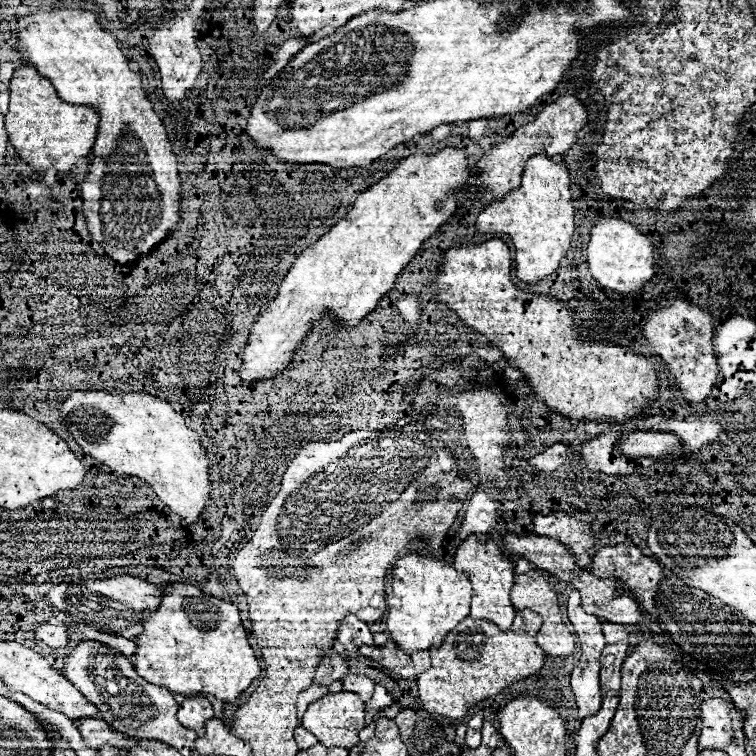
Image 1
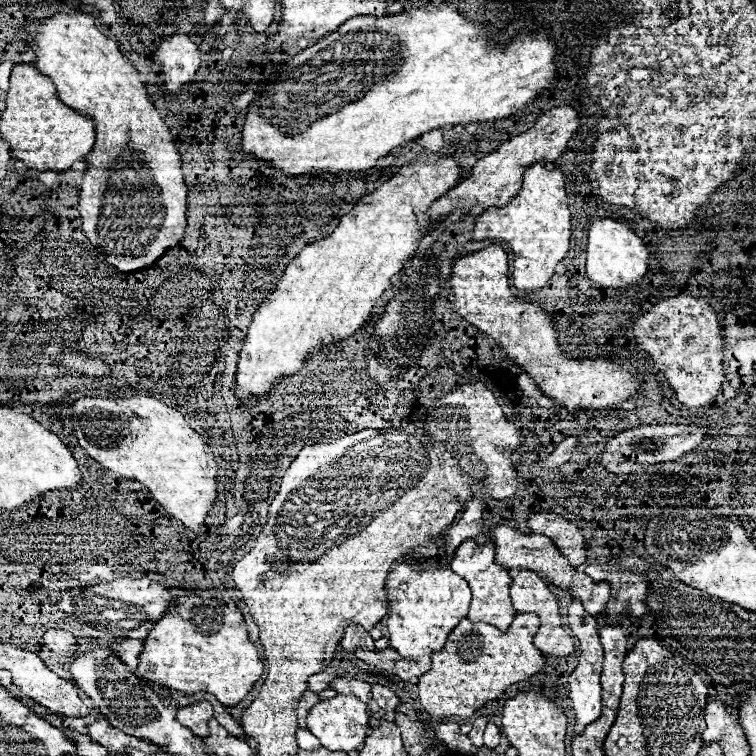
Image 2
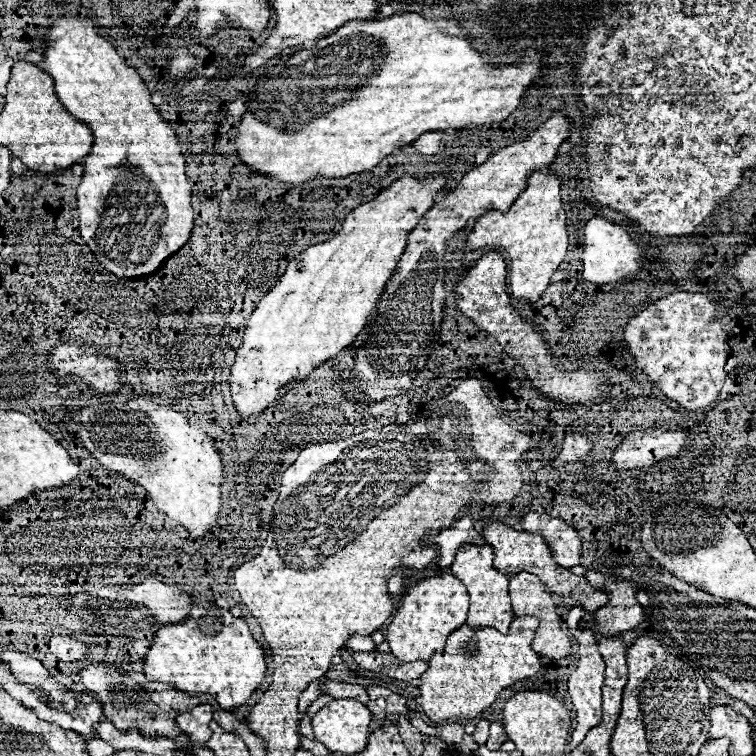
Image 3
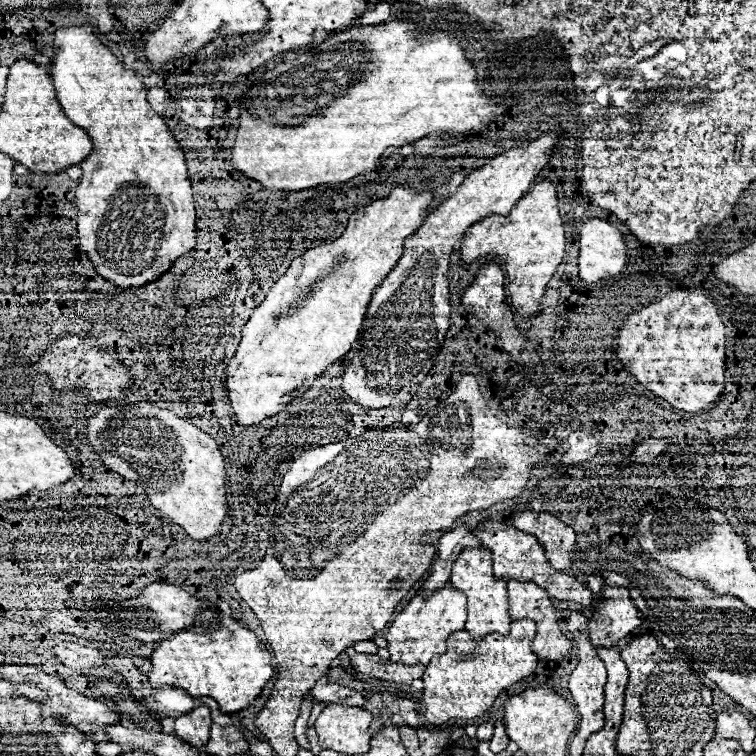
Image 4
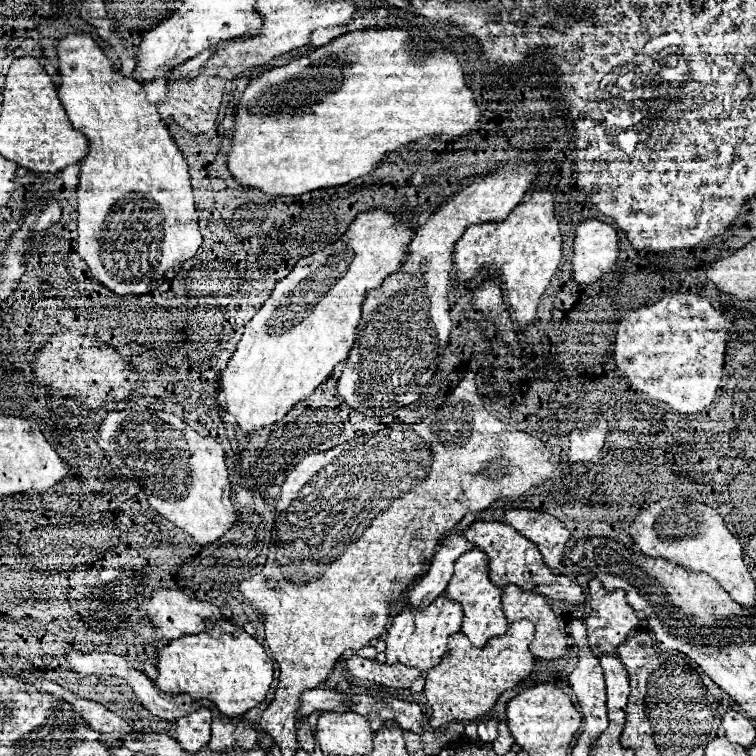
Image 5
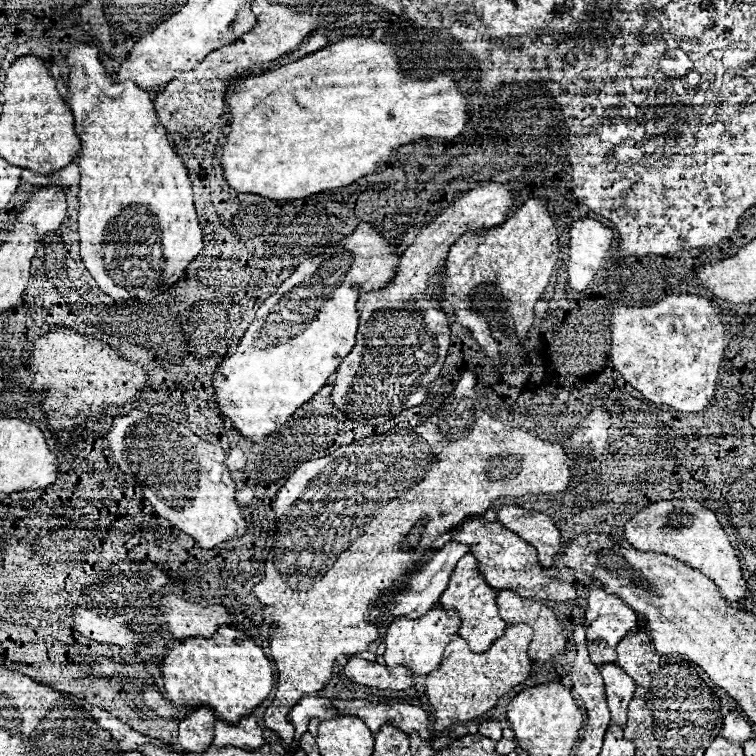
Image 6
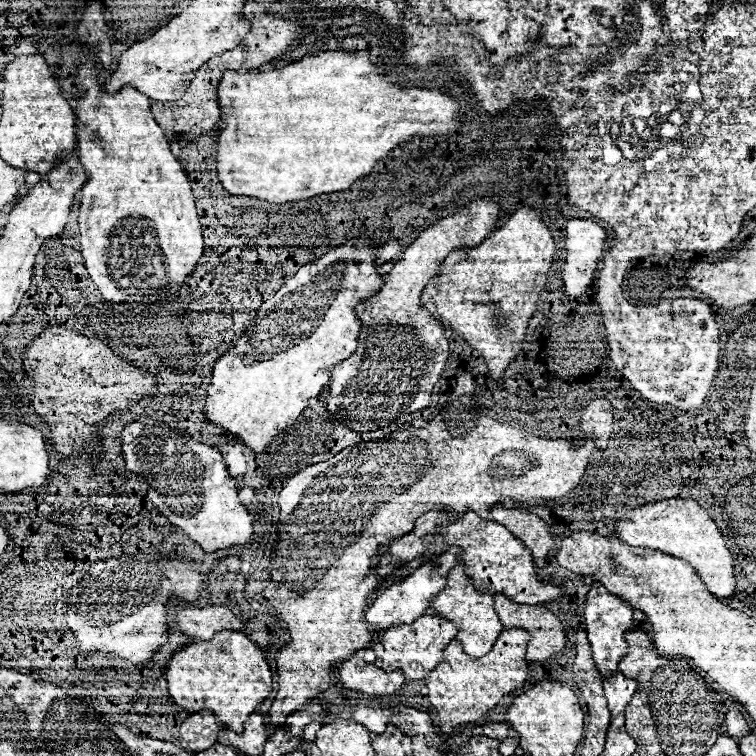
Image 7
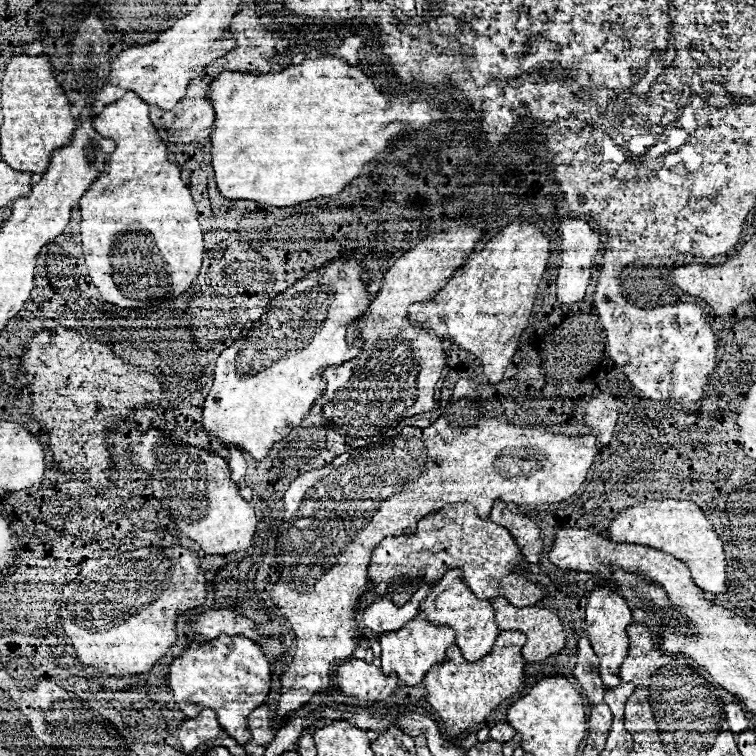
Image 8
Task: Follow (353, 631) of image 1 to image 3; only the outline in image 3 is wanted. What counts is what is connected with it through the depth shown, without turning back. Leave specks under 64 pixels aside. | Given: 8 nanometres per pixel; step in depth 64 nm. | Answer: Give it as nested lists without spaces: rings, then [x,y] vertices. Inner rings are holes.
[[[356,634],[356,636],[350,636],[348,638],[346,648],[348,650],[354,650],[354,652],[372,652],[372,650],[376,650],[376,644],[374,644],[374,640],[370,636]]]

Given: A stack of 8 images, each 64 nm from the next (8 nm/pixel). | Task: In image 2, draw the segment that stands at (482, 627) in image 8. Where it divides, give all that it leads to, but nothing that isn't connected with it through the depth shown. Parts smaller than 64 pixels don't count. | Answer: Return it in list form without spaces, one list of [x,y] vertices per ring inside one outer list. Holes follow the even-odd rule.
[[[466,540],[464,544],[458,546],[450,568],[460,574],[472,588],[472,604],[470,604],[470,612],[468,612],[468,620],[472,622],[486,622],[492,624],[500,630],[508,630],[508,626],[512,624],[514,616],[518,614],[516,610],[512,610],[512,602],[508,596],[512,578],[508,574],[508,570],[500,568],[500,564],[496,564],[494,560],[494,546],[492,544],[476,544],[474,540]]]

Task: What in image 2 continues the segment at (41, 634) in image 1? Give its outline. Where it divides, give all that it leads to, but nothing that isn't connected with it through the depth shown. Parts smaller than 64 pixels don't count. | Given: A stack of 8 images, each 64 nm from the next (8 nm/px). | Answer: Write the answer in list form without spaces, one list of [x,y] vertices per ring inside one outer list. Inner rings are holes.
[[[48,628],[44,632],[44,644],[52,650],[58,652],[62,656],[76,656],[80,652],[80,644],[78,640],[72,636],[72,632],[68,630],[60,630],[60,628]]]

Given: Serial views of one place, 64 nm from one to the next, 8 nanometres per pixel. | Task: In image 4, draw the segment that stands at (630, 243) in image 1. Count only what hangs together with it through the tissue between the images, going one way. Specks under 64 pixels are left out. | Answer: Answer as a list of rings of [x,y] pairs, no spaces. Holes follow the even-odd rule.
[[[590,218],[580,230],[580,278],[600,282],[618,276],[628,266],[624,234],[608,220]]]

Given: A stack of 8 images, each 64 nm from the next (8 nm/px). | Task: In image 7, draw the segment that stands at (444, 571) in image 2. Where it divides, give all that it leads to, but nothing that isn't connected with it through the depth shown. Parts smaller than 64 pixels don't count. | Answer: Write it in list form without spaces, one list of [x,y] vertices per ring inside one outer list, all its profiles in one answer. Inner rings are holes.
[[[426,614],[412,624],[400,624],[400,626],[388,628],[382,634],[382,644],[384,644],[382,668],[388,672],[400,668],[408,680],[426,678],[428,672],[434,670],[436,664],[442,662],[442,652],[448,646],[448,642],[456,638],[456,634],[458,634],[456,626],[438,614]]]

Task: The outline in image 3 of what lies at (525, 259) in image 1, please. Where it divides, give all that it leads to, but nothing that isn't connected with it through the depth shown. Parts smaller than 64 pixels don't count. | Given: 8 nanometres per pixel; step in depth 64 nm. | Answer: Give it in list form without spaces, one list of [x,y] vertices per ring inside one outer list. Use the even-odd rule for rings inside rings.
[[[536,170],[528,176],[526,190],[516,198],[508,212],[486,212],[476,220],[468,234],[468,250],[476,248],[500,250],[510,260],[510,290],[516,298],[536,302],[550,284],[550,276],[558,270],[567,255],[569,237],[566,212],[560,198],[560,178]]]

